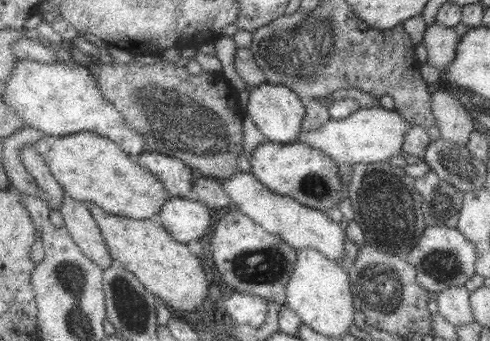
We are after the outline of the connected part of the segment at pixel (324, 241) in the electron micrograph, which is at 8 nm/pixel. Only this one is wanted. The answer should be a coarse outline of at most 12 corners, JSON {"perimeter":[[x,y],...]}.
{"perimeter":[[251,172],[222,180],[232,210],[297,252],[341,264],[347,234]]}

